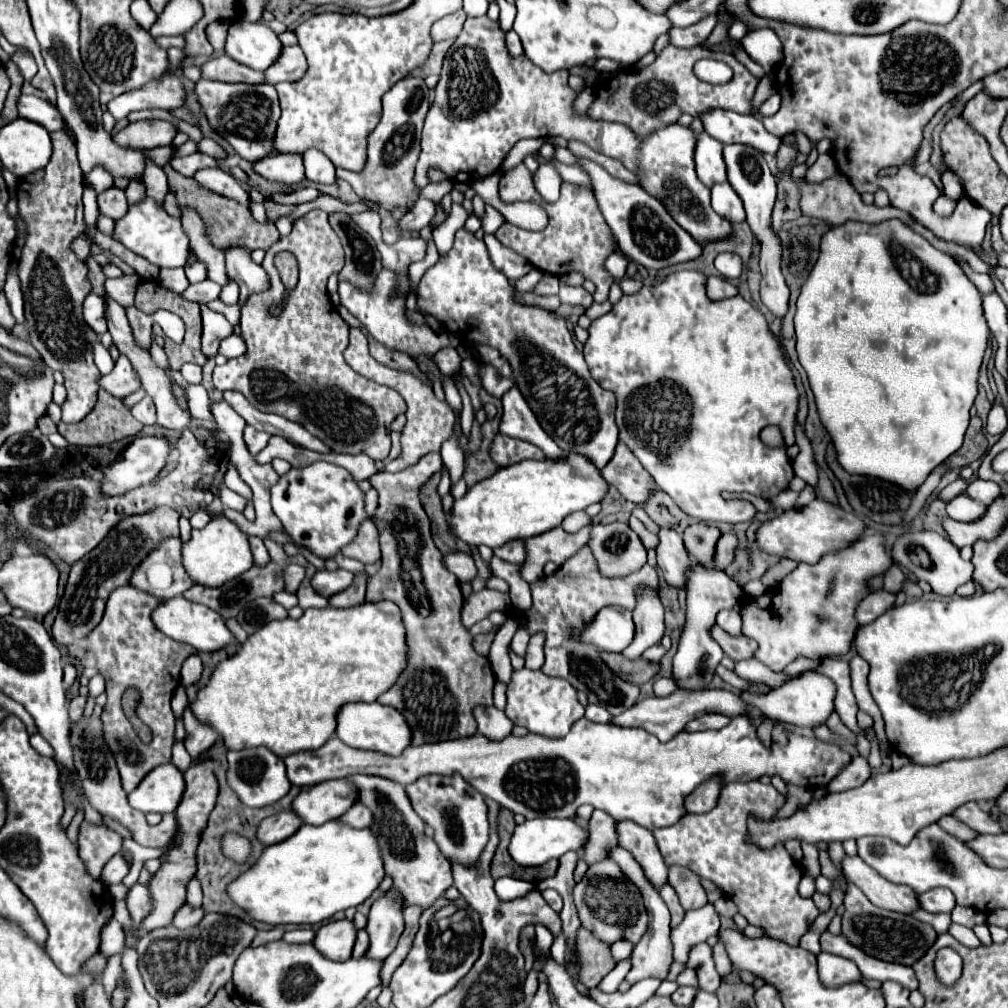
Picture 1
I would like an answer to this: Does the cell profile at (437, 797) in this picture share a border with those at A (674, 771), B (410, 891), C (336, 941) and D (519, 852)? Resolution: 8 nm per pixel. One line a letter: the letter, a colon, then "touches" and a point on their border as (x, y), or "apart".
A: touches (450, 774)
B: touches (412, 807)
C: apart
D: apart

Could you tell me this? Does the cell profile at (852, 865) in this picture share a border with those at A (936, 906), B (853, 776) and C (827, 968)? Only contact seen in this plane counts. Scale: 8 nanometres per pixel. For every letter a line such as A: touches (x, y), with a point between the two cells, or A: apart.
A: touches (918, 901)
B: apart
C: apart

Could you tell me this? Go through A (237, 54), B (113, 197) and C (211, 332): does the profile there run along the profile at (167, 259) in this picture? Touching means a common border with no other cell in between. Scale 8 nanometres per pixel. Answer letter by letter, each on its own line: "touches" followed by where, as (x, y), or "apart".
A: apart
B: touches (124, 214)
C: apart

